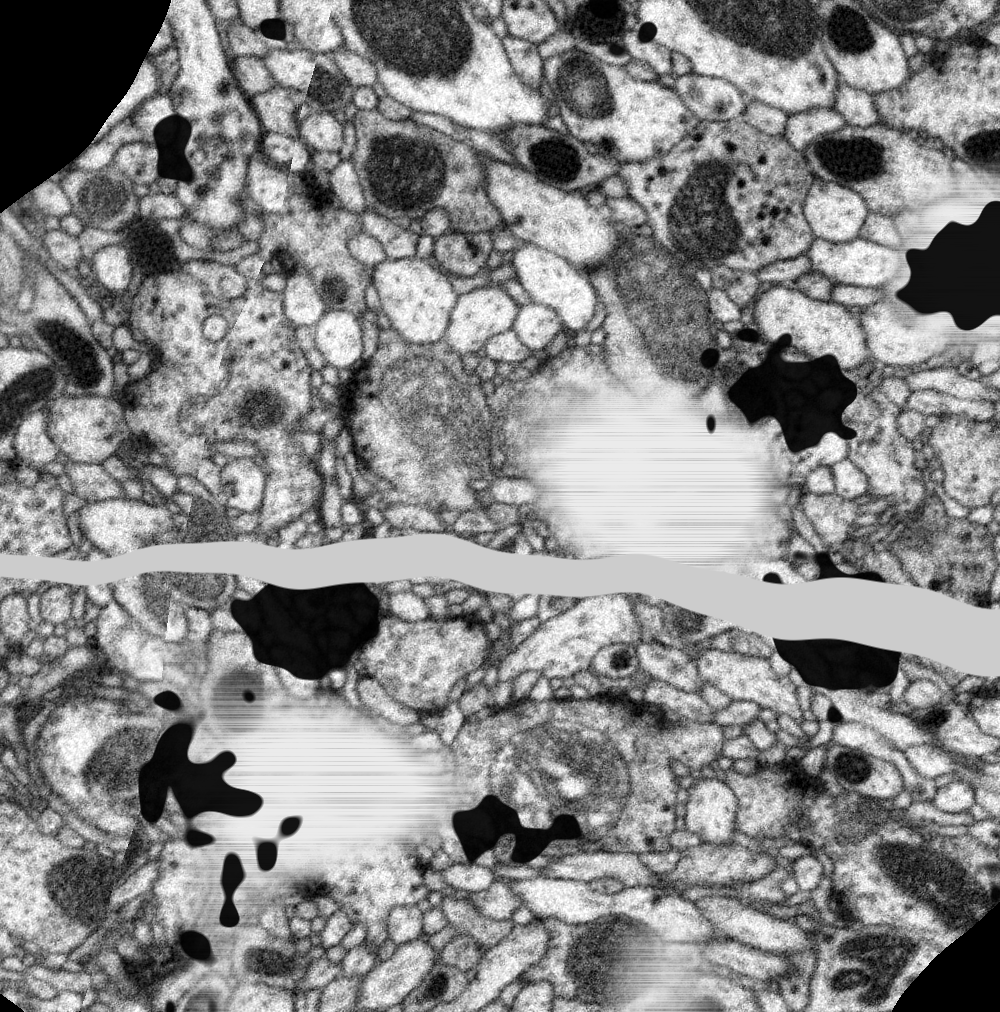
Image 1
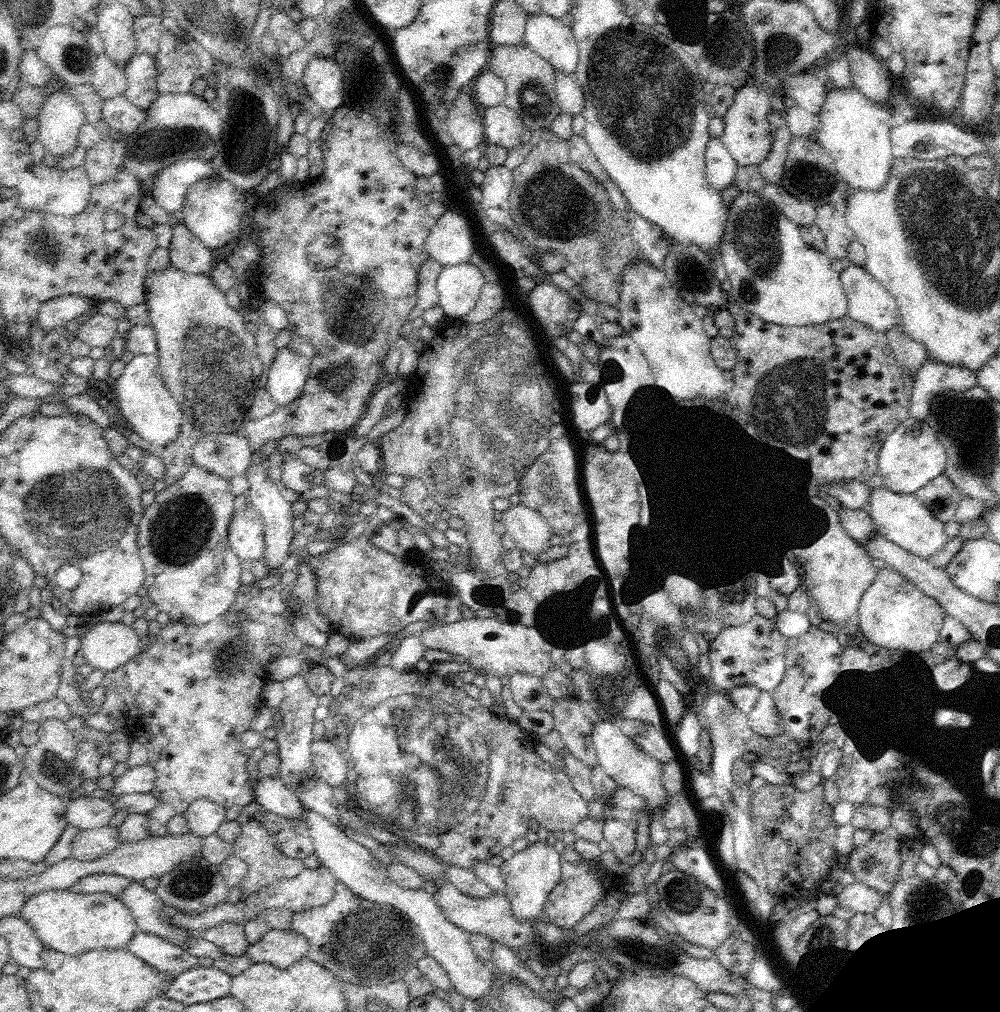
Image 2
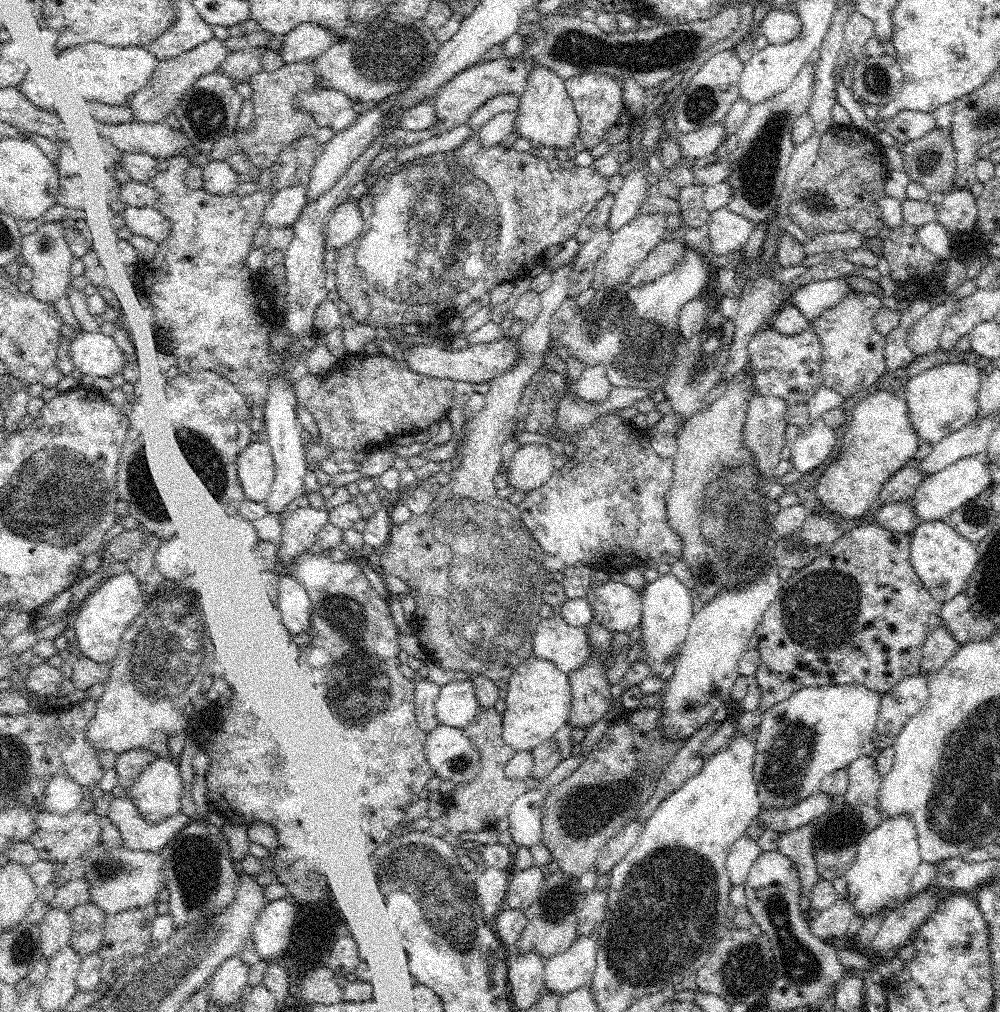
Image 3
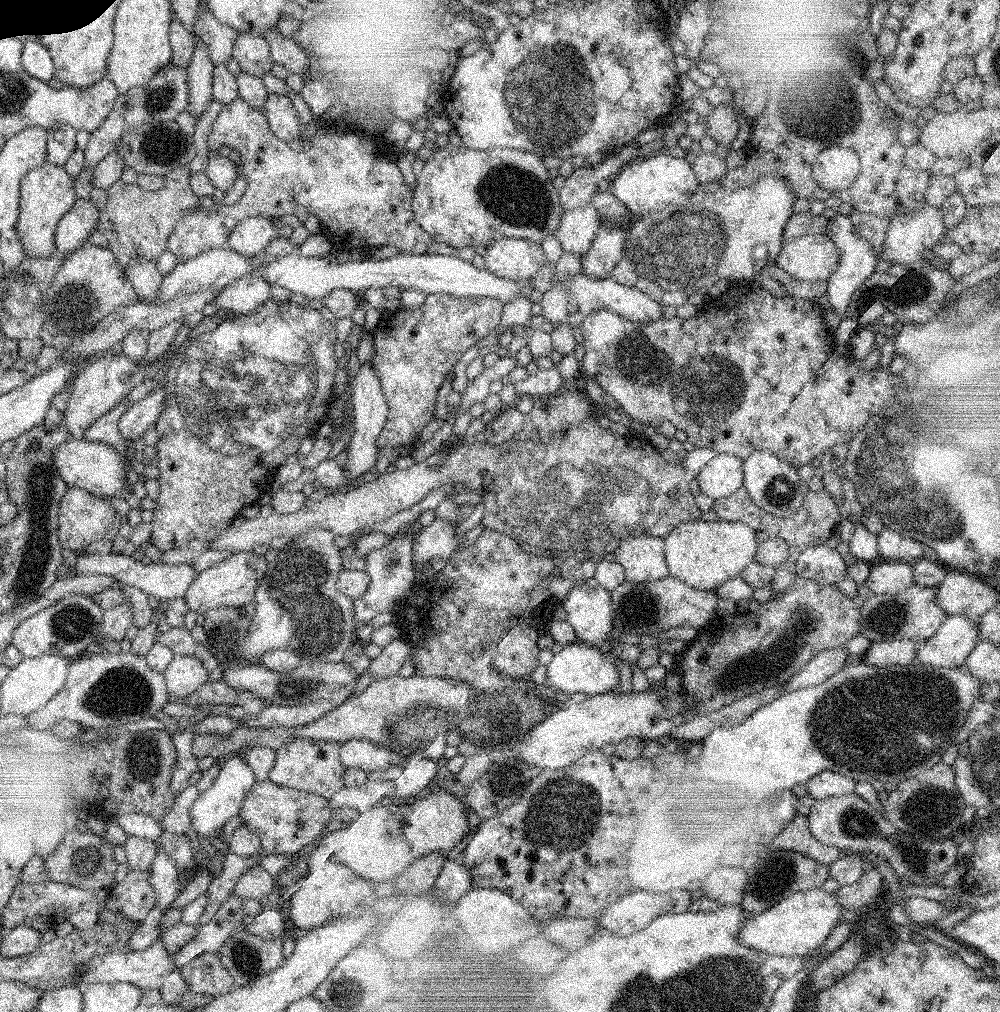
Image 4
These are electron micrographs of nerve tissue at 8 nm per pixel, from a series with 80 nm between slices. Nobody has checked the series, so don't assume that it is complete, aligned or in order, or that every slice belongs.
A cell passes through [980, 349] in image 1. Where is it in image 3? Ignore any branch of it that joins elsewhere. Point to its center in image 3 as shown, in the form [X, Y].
[986, 338]

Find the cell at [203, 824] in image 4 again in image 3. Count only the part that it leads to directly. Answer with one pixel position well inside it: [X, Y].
[814, 298]

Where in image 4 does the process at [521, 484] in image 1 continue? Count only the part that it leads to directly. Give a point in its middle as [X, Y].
[439, 539]

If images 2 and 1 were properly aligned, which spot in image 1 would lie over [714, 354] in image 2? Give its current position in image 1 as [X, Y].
[617, 218]

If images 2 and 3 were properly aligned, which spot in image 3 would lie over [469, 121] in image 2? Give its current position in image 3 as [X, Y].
[491, 894]

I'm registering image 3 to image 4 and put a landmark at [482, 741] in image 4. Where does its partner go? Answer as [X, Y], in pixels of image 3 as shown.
[761, 516]

